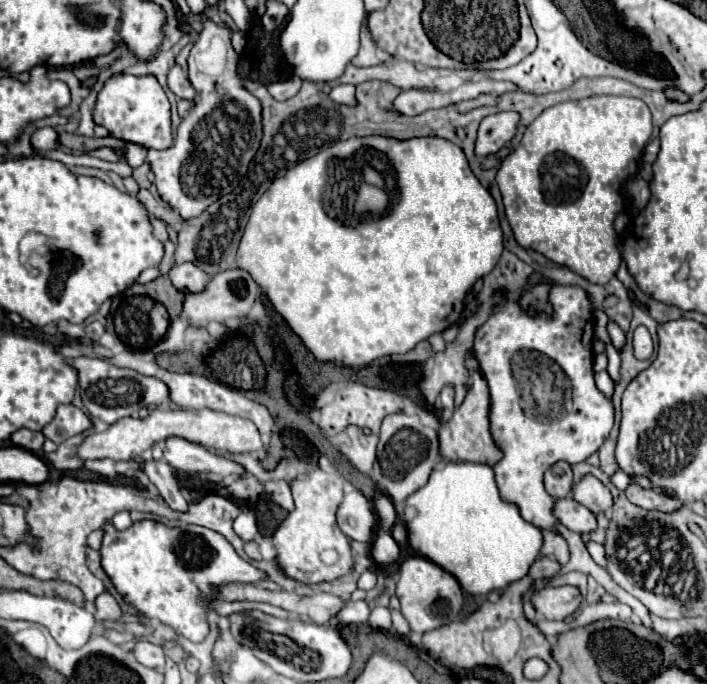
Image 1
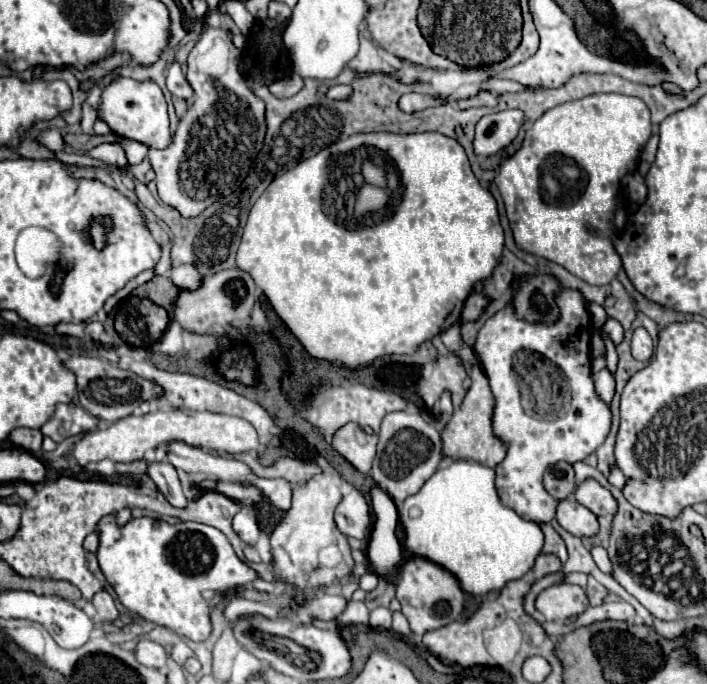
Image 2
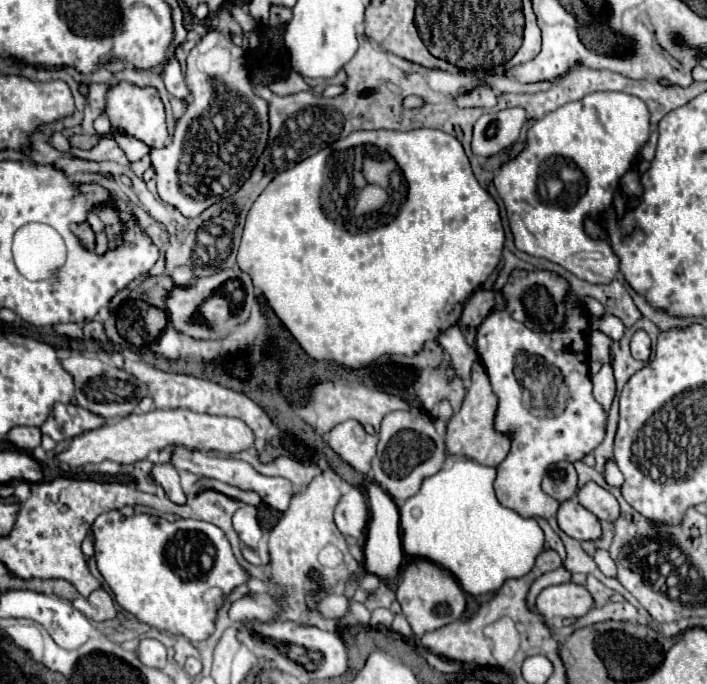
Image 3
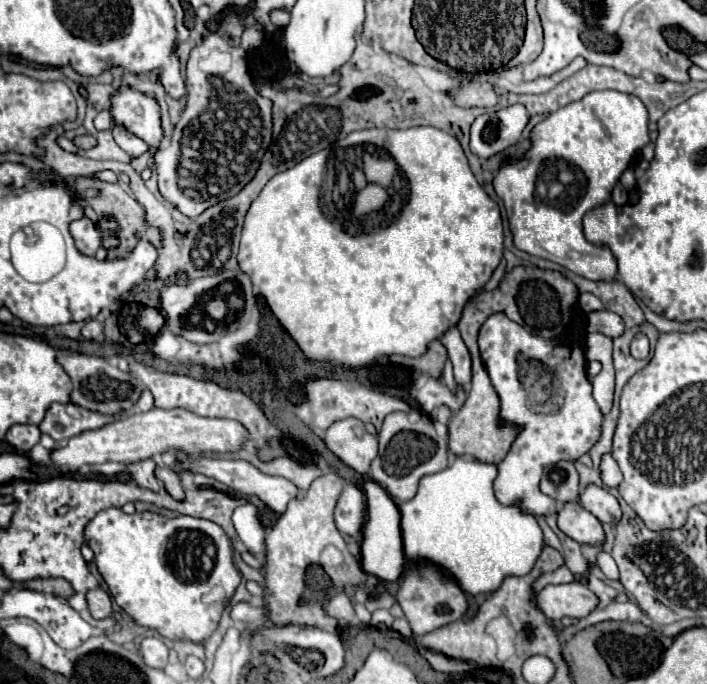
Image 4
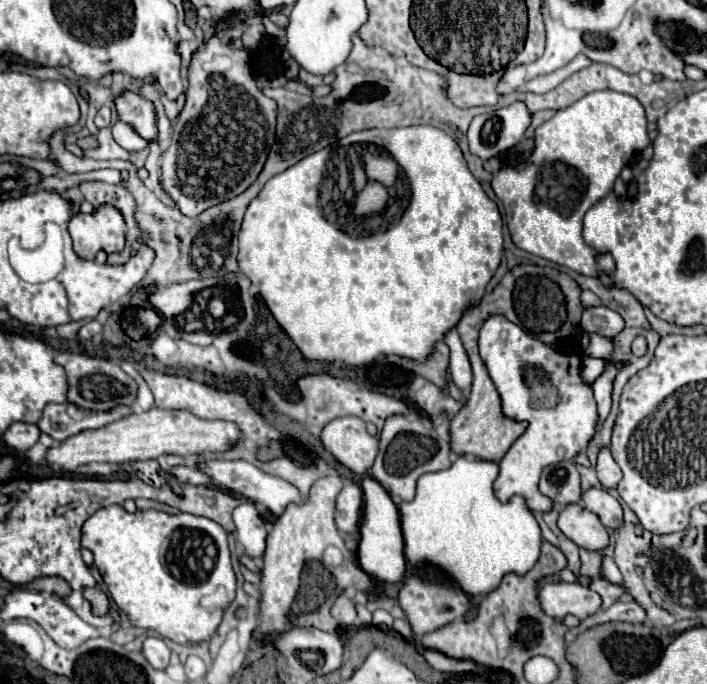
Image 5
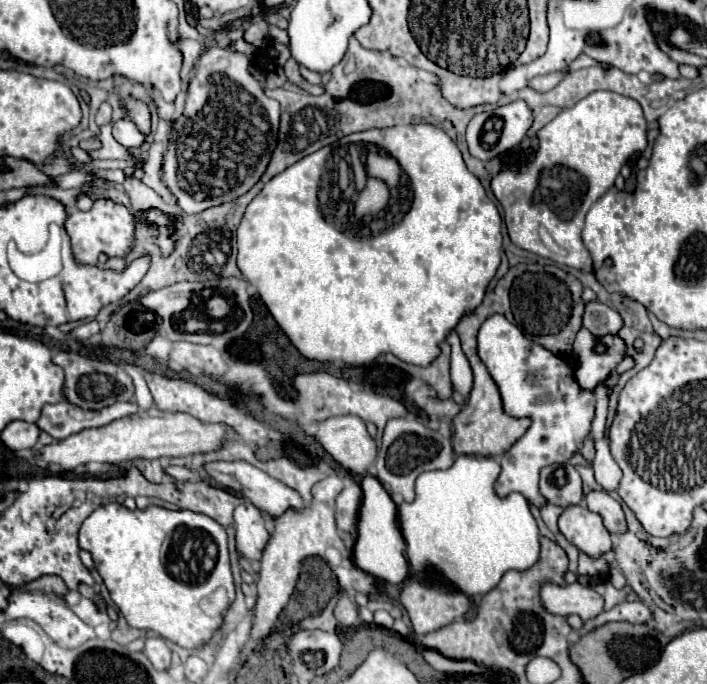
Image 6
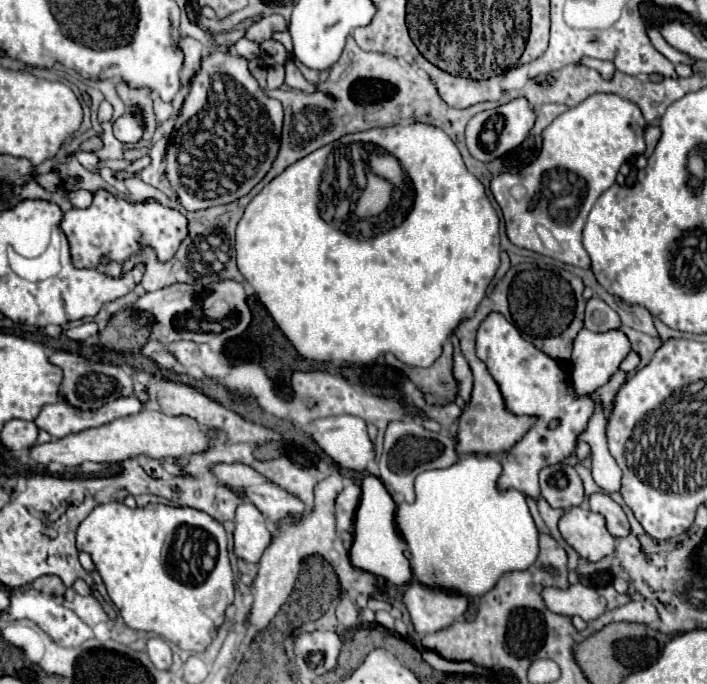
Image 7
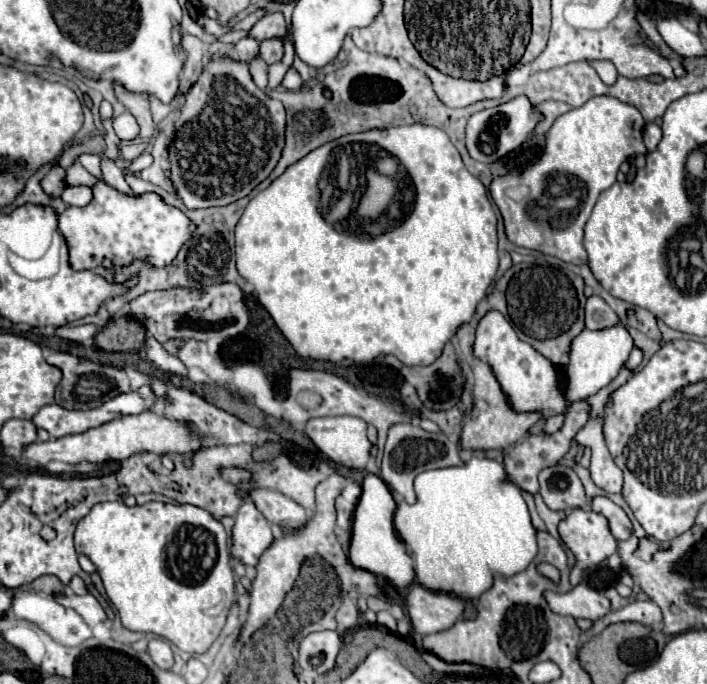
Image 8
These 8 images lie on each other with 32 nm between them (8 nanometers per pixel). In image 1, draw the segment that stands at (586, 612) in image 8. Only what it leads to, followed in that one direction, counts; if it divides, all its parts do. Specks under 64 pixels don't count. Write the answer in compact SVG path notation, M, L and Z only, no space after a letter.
M544 586L542 590L536 590L532 594L532 606L538 614L542 614L546 620L564 620L574 610L578 610L580 604L580 592L572 586Z

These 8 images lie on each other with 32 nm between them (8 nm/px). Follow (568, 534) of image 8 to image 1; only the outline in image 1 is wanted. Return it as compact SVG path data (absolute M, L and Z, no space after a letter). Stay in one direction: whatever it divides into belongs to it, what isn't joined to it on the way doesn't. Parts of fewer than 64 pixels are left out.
M572 496L556 500L554 516L560 520L562 526L566 526L568 530L574 530L578 534L588 534L596 528L594 514L580 502L576 502Z

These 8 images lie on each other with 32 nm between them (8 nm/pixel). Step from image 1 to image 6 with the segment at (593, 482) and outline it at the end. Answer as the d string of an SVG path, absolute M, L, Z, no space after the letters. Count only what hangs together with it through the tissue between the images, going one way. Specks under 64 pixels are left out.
M592 490L588 494L584 494L586 506L590 512L596 512L602 516L604 526L608 528L610 534L618 534L618 532L626 532L626 520L624 520L624 512L622 506L604 490Z

